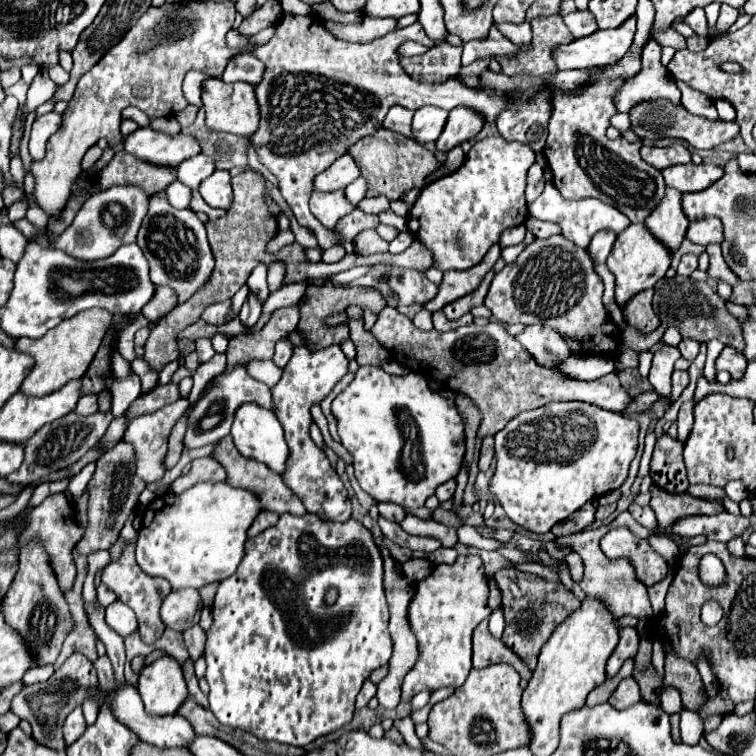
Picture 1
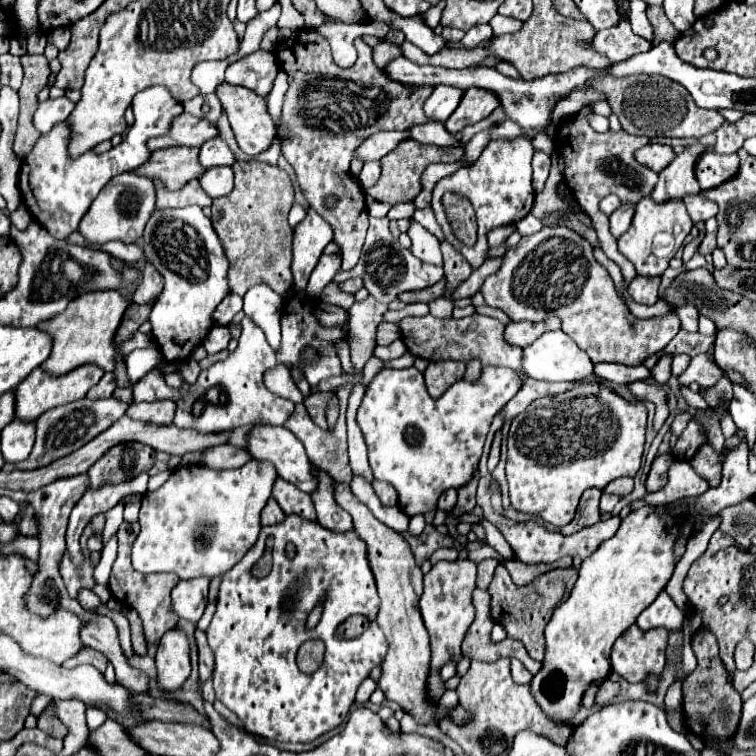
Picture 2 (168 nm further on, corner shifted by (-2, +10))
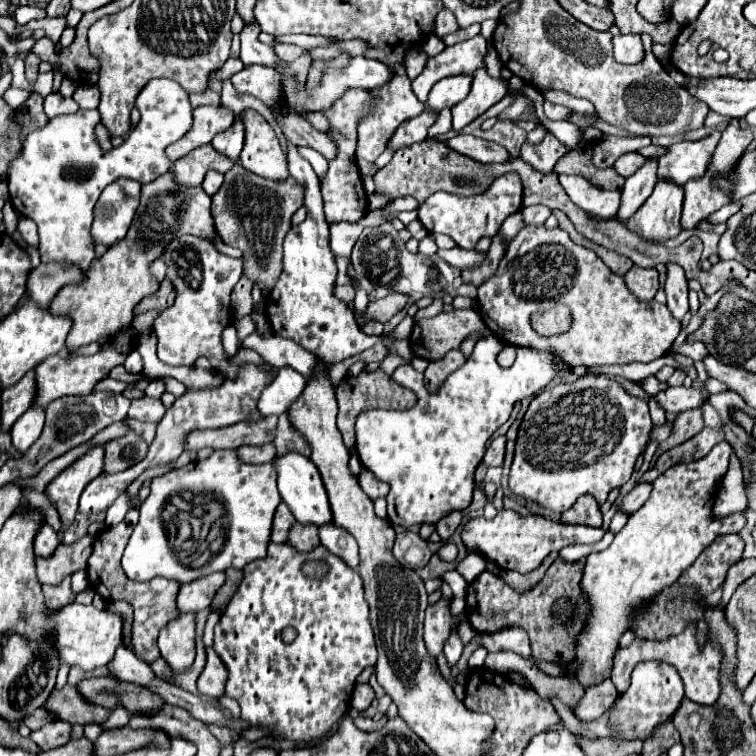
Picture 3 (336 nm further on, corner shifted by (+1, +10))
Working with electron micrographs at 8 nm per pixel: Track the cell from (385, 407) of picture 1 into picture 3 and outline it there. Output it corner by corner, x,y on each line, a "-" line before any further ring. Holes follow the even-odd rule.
486,336
476,342
472,356
462,368
452,372
444,386
436,394
430,394
422,382
422,374
416,372
410,364
398,366
392,374
392,380
400,386
414,390
418,402
412,410
366,410
356,418
356,454
364,468
372,470
374,476
390,484
388,494
388,520
394,526
410,528
412,524
438,522
444,514
452,510
464,510
470,506
474,490
474,470
482,462
486,442
502,426
512,406
524,398
536,396
544,386
548,386
558,376
572,376
572,366
560,358
556,350
538,350
538,348
516,348
516,362
510,368
502,368
496,362
498,338

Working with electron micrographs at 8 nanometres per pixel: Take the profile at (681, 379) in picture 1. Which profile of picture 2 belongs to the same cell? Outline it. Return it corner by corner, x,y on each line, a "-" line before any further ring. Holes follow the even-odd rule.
697,354
697,356
693,356
691,362
689,362
689,366
687,366
687,370
679,376
679,382
681,382
683,386
689,386
691,382
697,382
699,386
711,388
711,386
715,386
715,384
721,380
721,376
727,376
727,380
729,380
731,384
741,384
741,386
745,386
743,376
741,376
739,372
719,368
709,354

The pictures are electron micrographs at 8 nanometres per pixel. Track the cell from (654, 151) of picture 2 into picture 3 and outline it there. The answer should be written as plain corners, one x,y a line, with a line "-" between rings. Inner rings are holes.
628,152
628,154
624,154
624,156
620,156
618,160
616,160
616,164
614,164
614,168
618,170
618,174
622,174
624,178
628,178
628,176
632,176
640,166
644,166
646,164
646,158
642,156
642,154
638,154
638,152

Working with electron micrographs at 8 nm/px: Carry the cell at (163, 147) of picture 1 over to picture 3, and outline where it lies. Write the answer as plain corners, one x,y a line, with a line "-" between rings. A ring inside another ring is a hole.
198,106
194,108
194,122
192,128
174,144
166,148
166,154
170,160
182,158
190,150
208,144
216,134
228,130
228,126
234,124
236,116
232,110
224,106

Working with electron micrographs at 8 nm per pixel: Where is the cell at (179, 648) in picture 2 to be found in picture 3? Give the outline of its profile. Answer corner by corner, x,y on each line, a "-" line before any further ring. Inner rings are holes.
180,614
176,620
168,622
164,630
160,630
158,636
158,648
166,664
176,670
184,672
192,666
194,654
196,654
196,644
194,644
194,614

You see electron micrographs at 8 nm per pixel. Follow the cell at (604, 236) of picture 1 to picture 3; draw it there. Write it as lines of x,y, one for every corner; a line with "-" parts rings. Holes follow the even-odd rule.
656,158
648,160
646,166
642,166
636,174
632,174
626,180
626,184
622,188
620,208
618,208
618,214
616,214
622,224
626,224
628,218
636,214
636,210
652,194
654,186
656,186

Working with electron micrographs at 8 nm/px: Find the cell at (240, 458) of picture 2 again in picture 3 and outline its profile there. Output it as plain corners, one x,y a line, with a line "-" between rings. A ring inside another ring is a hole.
262,444
262,446
240,446
236,450
238,458
246,464
264,464
270,462
276,456
276,450
272,444

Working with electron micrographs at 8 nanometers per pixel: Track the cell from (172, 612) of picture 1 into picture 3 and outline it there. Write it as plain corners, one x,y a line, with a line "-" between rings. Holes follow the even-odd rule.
224,572
208,574
198,580
192,580
188,584
182,584
178,598
176,598
178,610
186,614
186,612
200,612
200,610
208,608
216,590
222,584
224,584

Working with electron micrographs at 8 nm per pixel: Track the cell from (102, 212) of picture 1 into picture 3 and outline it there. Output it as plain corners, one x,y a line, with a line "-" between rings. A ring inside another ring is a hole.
118,178
104,188
96,206
92,222
92,238
98,244
118,244
132,224
142,196
142,184
130,178

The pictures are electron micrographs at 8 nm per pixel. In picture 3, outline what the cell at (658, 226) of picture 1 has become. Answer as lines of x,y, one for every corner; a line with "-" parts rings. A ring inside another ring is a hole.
720,132
696,142
676,142
668,154
658,160
658,180
684,186
688,180
702,178
710,166

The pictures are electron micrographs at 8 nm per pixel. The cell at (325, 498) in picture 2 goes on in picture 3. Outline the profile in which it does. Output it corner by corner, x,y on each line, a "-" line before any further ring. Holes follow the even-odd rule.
326,522
324,526
320,526
320,542
332,550
332,554
340,554
340,558
344,558
352,568
358,566
358,546
352,534
348,534
348,530
336,526
334,522

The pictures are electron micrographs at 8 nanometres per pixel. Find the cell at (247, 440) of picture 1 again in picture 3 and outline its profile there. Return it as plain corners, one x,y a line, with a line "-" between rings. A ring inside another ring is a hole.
286,452
284,456
276,456
272,460
272,466
276,468
276,474
278,474
278,492
280,492
282,500
288,504
288,508
292,510
292,514
296,516
296,520
300,520
304,524
312,522
316,526
332,520
332,512
330,512
324,484
320,480
320,472
310,458
298,454
298,452

